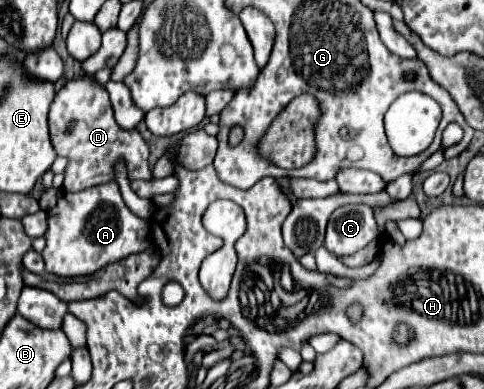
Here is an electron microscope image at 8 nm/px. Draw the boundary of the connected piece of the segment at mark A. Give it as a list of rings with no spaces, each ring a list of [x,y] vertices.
[[[116,181],[94,185],[76,193],[64,193],[58,205],[48,211],[46,249],[42,257],[46,271],[60,277],[90,275],[120,257],[140,253],[152,243],[150,219],[142,219],[128,209]]]

